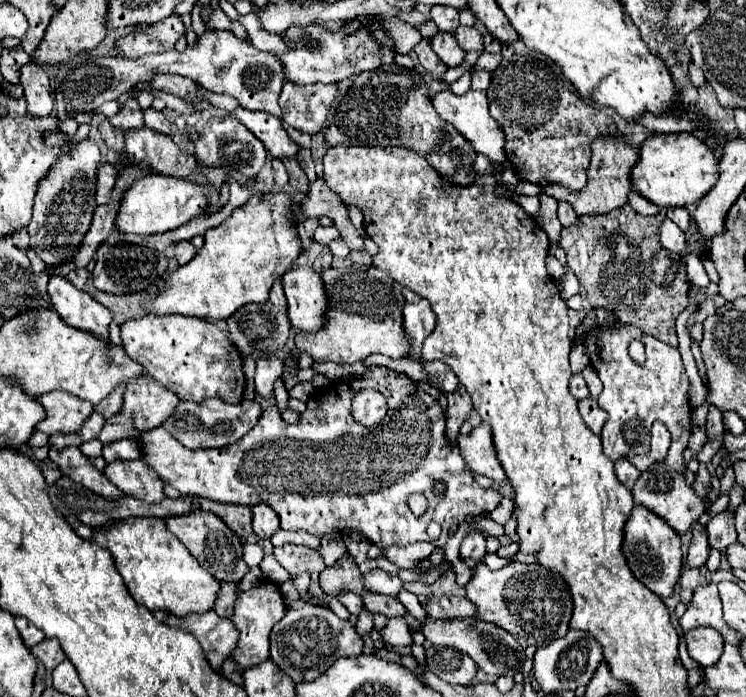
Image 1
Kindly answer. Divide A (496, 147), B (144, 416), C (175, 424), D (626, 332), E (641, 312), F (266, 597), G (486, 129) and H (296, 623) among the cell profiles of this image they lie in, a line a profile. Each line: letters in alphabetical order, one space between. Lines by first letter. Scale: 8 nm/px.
A G
B
C
D
E
F
H

